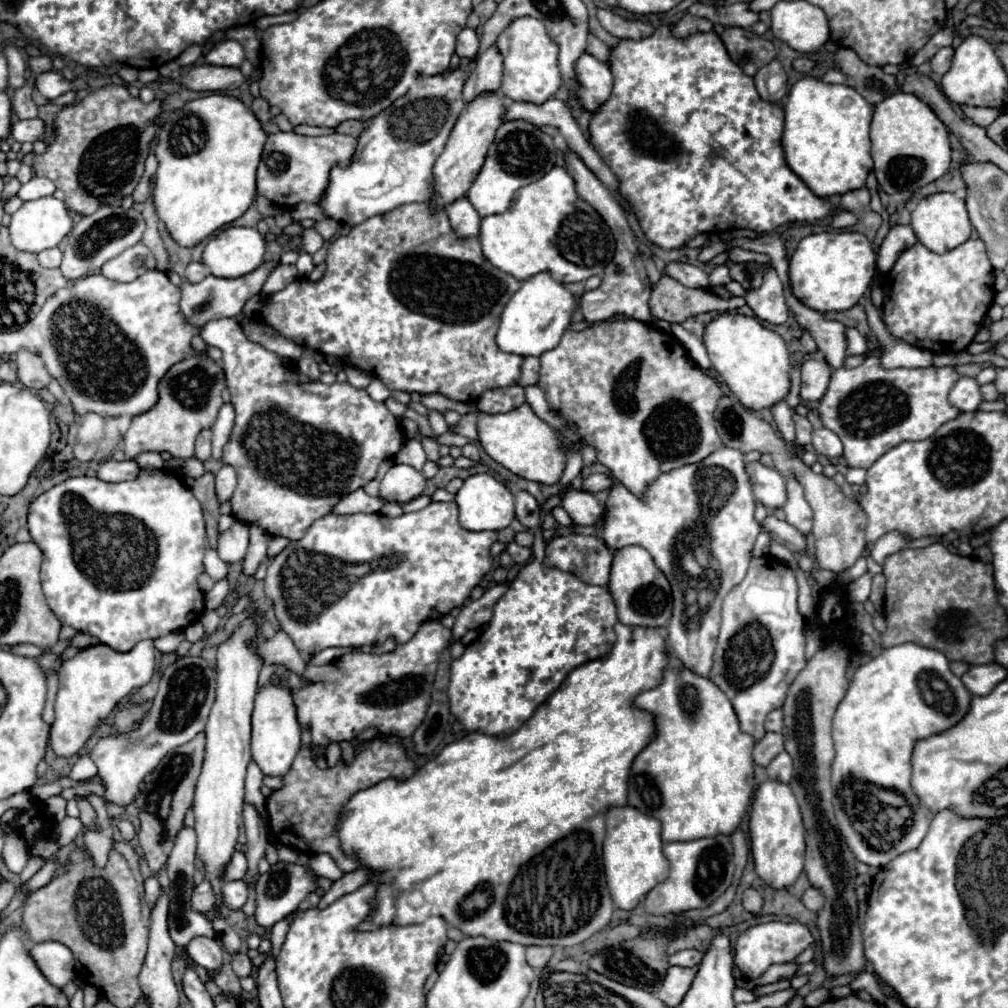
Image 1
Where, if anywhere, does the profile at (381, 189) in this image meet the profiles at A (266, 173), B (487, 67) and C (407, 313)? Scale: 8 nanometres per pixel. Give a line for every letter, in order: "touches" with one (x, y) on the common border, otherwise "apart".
A: touches (333, 167)
B: touches (467, 79)
C: touches (364, 221)

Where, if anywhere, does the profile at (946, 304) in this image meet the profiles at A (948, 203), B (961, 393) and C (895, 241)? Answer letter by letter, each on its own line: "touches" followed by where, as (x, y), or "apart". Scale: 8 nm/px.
A: touches (946, 250)
B: apart
C: touches (898, 258)

